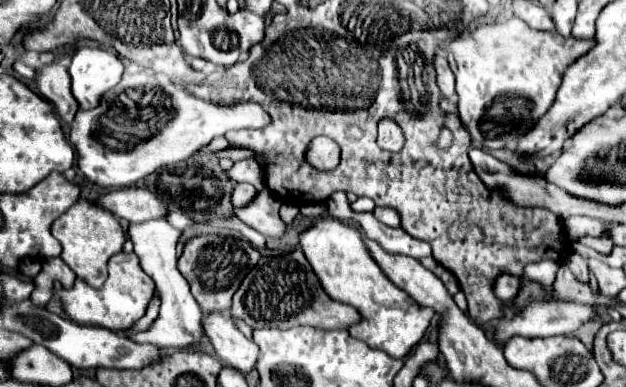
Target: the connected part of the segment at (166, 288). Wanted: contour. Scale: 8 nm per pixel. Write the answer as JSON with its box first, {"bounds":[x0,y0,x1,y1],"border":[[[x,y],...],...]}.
{"bounds":[127,219,205,349],"border":[[[149,219],[143,223],[129,223],[127,235],[135,245],[135,253],[139,255],[143,269],[155,281],[157,291],[161,295],[159,317],[151,323],[151,327],[145,333],[137,333],[131,339],[137,343],[155,343],[159,347],[169,347],[169,349],[199,349],[201,339],[205,339],[203,315],[189,291],[187,279],[177,269],[175,245],[181,231],[171,227],[165,219]]]}

